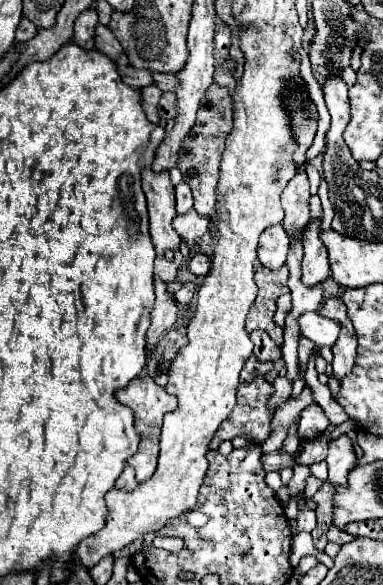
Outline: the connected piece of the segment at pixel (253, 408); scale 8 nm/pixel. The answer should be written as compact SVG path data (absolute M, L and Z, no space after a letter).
M262 376L250 384L240 384L236 406L230 412L228 420L224 420L216 430L210 442L210 450L216 450L226 438L232 440L236 436L246 436L262 444L270 434L272 410L268 408L268 396L272 390L272 384L268 384Z

